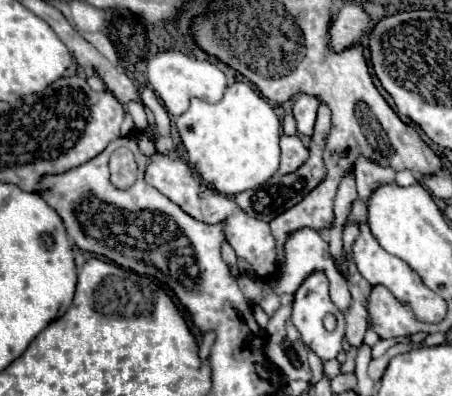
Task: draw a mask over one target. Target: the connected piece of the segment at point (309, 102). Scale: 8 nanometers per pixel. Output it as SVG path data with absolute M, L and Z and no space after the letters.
M298 94L292 104L292 114L296 118L298 132L302 136L312 136L312 128L316 122L316 110L318 110L318 98L310 94Z

